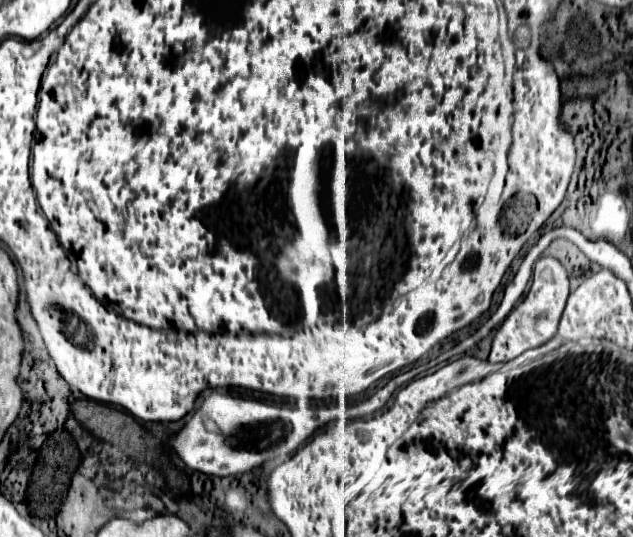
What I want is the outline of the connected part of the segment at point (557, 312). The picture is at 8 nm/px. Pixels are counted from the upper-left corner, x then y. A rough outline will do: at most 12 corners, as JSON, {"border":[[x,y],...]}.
{"border":[[556,258],[534,264],[526,298],[496,330],[490,362],[548,342],[568,298]]}

